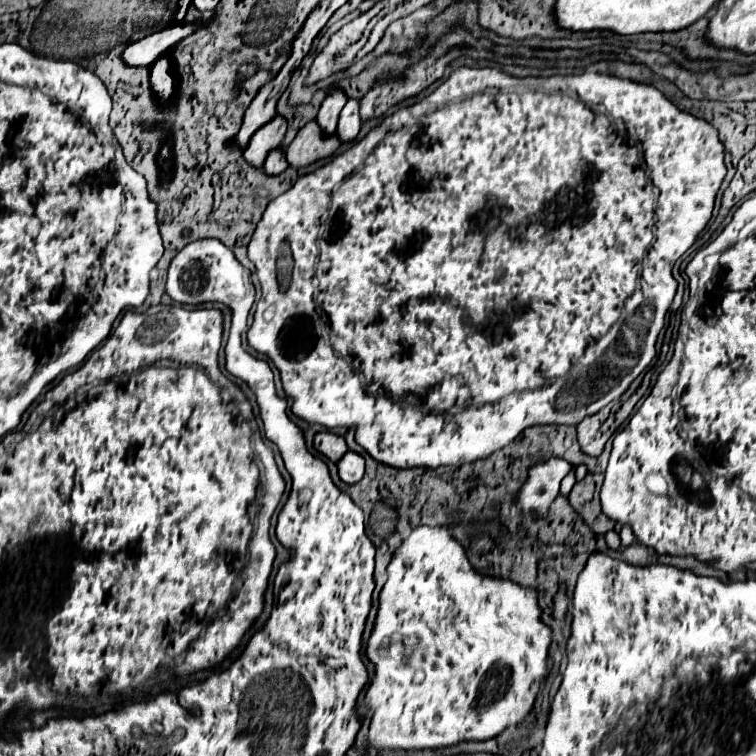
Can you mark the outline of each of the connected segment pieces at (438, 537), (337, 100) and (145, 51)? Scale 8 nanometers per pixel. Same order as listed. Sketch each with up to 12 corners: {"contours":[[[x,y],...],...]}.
{"contours":[[[419,525],[365,647],[369,745],[485,741],[533,709],[541,591]],[[333,87],[321,103],[317,123],[335,133],[339,113],[347,103],[343,89]],[[211,19],[175,23],[123,51],[127,65],[151,67]]]}

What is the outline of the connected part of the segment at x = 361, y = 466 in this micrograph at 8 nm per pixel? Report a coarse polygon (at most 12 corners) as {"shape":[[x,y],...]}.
{"shape":[[347,451],[339,465],[341,481],[361,481],[365,459]]}

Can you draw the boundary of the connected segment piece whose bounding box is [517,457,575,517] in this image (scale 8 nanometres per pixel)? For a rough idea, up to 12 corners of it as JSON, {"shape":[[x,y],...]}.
{"shape":[[551,457],[529,469],[519,505],[547,515],[559,485],[575,467]]}

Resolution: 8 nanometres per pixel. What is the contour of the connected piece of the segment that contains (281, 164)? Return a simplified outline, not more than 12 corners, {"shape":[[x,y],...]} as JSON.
{"shape":[[283,147],[269,151],[265,173],[277,175],[289,167]]}

